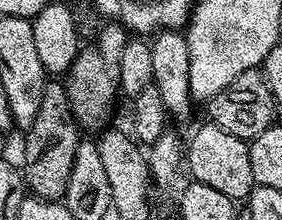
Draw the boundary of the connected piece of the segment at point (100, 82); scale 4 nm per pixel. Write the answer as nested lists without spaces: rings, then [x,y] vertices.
[[[116,20],[103,25],[105,27],[100,31],[100,40],[97,41],[96,47],[85,46],[81,49],[66,76],[72,115],[81,128],[89,127],[93,133],[99,132],[107,124],[104,122],[111,117],[112,106],[115,105],[116,99],[118,100],[118,57],[122,57],[122,49],[128,40],[127,28]]]

